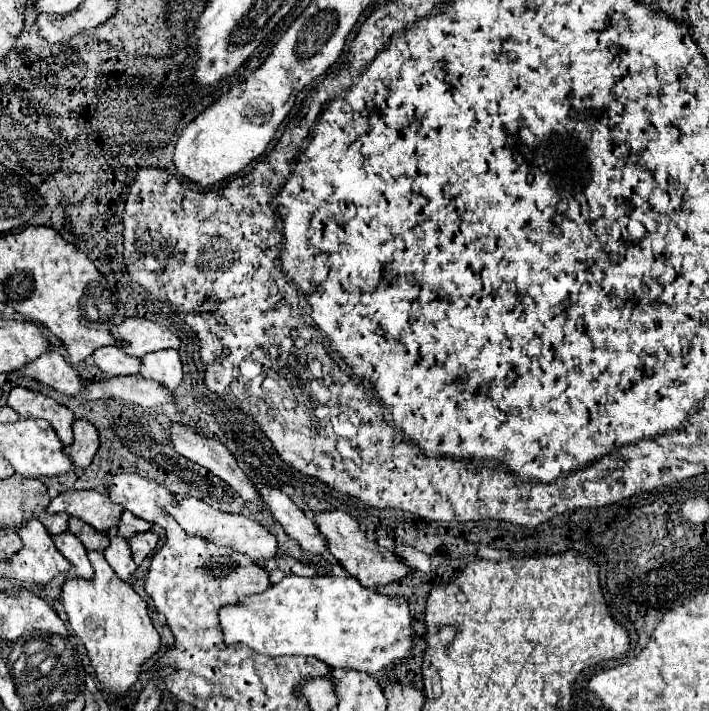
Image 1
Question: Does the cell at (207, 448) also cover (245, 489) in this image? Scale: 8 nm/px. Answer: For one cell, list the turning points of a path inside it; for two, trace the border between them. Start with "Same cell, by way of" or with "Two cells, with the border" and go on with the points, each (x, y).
Same cell, by way of (222, 471)

